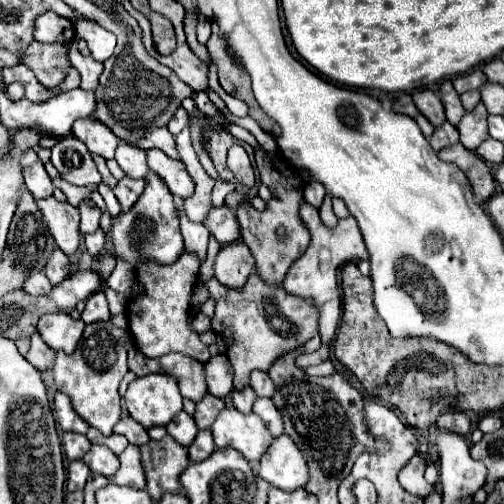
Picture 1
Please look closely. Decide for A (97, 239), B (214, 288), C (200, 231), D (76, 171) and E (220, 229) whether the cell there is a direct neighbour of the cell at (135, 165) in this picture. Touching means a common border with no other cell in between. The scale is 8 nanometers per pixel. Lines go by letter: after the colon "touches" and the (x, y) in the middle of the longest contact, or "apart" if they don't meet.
A: apart
B: apart
C: apart
D: apart
E: apart

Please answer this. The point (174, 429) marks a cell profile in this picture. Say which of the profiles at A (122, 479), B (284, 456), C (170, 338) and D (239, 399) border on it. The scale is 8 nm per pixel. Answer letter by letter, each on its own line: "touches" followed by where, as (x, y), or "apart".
A: apart
B: apart
C: apart
D: apart

